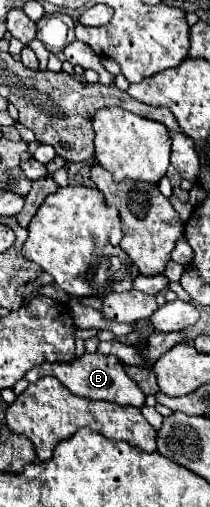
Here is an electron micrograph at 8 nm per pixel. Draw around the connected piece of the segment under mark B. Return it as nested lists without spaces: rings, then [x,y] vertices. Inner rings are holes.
[[[85,353],[83,357],[71,361],[71,363],[43,363],[41,367],[35,367],[33,371],[27,373],[29,381],[35,381],[43,375],[53,375],[57,377],[71,393],[85,397],[85,399],[103,399],[111,401],[117,405],[133,405],[133,407],[143,407],[145,405],[145,393],[139,389],[139,385],[127,377],[123,371],[123,363],[115,355],[101,355],[101,353]]]

